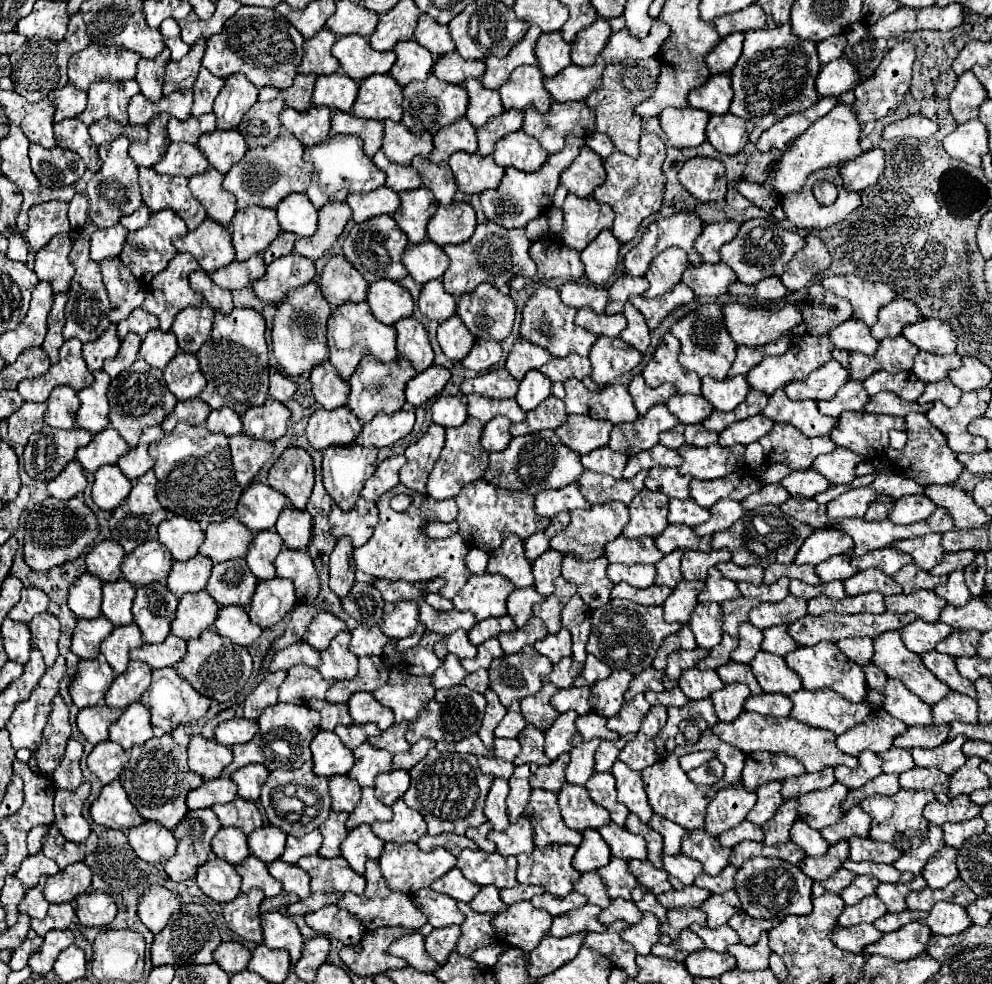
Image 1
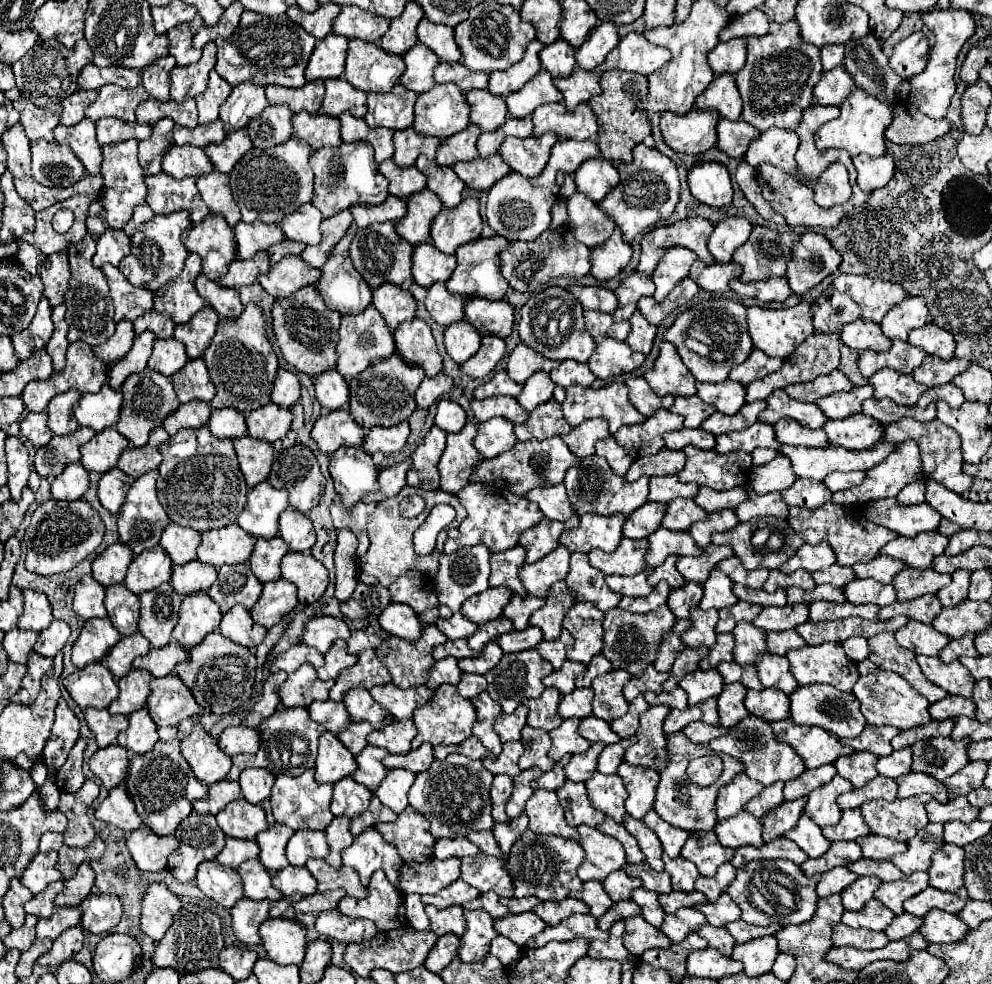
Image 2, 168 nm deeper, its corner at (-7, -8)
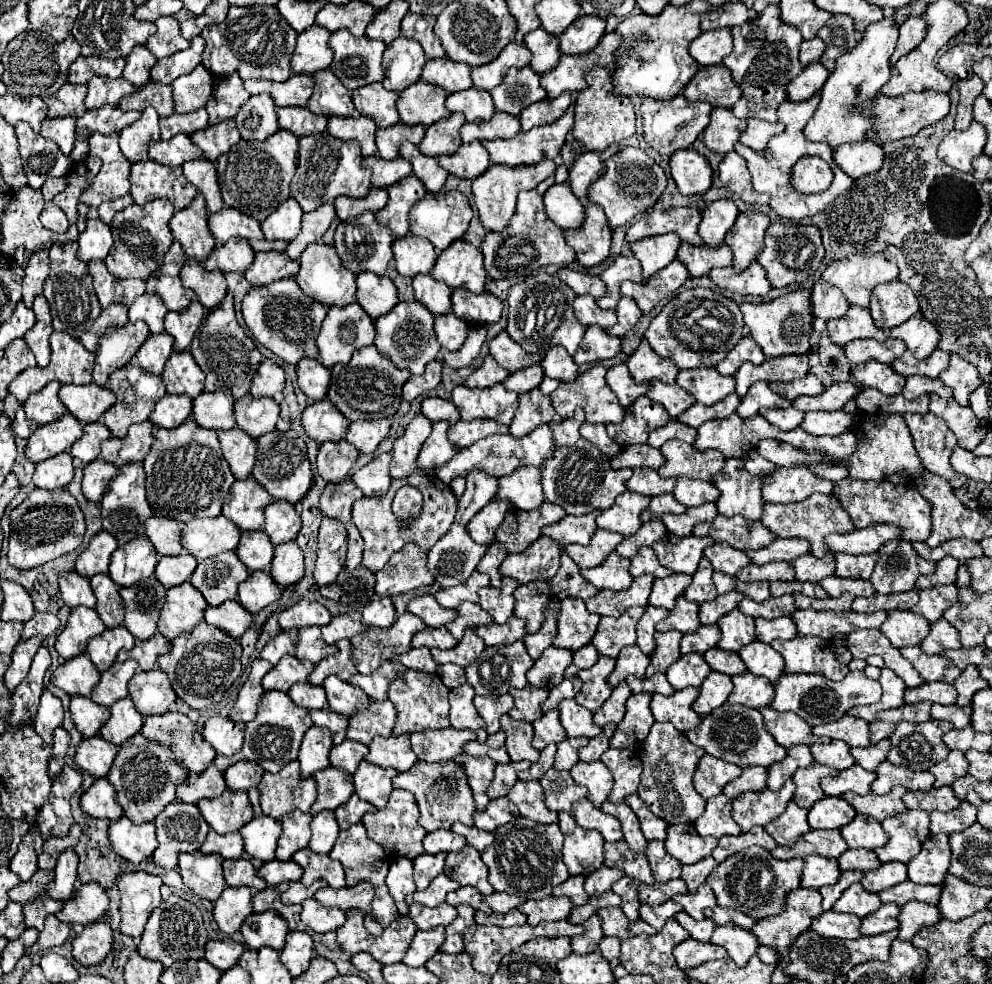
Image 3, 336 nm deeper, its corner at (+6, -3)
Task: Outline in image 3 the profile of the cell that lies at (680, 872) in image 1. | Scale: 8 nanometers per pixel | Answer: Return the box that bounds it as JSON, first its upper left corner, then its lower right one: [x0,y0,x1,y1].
[646,842,682,882]

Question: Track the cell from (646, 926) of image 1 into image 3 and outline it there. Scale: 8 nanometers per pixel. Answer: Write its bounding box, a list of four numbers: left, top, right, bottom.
[598,908,656,940]

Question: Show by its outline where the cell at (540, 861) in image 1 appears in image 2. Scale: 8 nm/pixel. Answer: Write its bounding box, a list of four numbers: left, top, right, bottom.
[507,831,583,901]

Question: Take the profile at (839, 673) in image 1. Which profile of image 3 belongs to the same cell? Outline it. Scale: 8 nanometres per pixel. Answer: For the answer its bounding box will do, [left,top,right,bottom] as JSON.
[770,636,848,680]

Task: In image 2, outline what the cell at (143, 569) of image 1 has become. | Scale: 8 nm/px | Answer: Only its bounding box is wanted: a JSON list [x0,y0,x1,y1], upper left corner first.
[125,549,171,595]

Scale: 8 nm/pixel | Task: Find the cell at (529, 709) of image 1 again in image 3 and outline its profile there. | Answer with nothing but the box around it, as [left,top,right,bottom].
[508,684,548,722]

